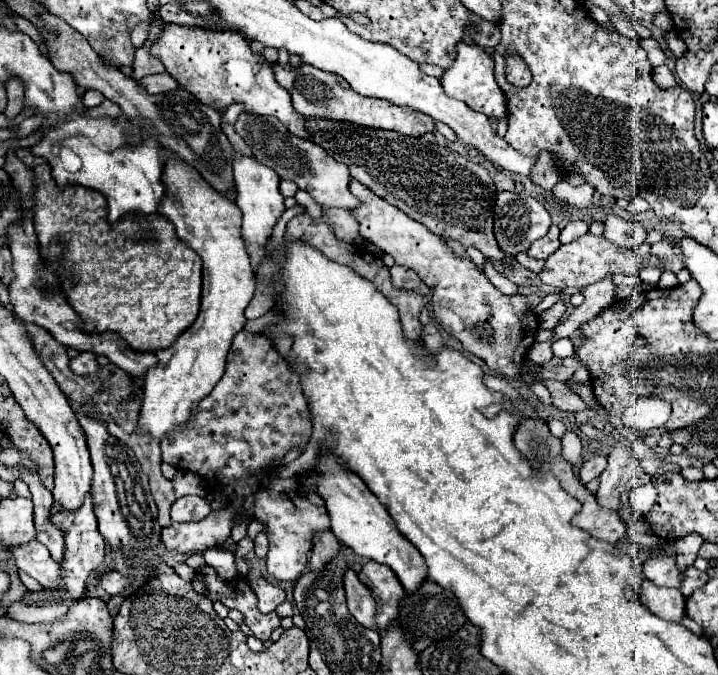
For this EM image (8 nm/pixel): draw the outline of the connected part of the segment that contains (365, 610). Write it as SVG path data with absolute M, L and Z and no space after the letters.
M348 569L344 577L344 589L346 589L346 601L348 601L348 611L356 617L360 625L366 629L376 629L376 603L372 599L372 593L364 583L360 583L358 575Z

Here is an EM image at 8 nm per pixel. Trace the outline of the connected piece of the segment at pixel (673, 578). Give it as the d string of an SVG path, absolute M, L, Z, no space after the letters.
M658 555L648 557L648 561L642 567L644 577L652 579L660 587L680 587L680 569L674 563L674 557Z

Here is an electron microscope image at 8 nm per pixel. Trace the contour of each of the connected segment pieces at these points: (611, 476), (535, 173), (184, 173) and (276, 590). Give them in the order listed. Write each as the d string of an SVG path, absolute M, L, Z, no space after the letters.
M590 423L580 424L579 429L590 439L604 441L610 447L608 467L600 475L600 489L596 493L596 501L600 503L600 507L618 511L622 505L620 495L630 493L632 489L638 487L634 481L634 477L640 475L638 461L630 449L630 445L626 441L618 439L616 435L604 435Z
M540 153L536 165L532 167L530 179L532 179L536 185L544 187L546 191L552 191L554 183L560 181L562 175L558 175L558 171L556 171L556 167L554 167L554 163L552 163L552 157L550 157L548 153Z
M176 155L166 157L162 183L164 199L160 201L158 213L168 217L178 237L202 257L204 285L198 319L168 349L156 353L158 365L146 373L140 427L158 439L174 425L186 423L192 417L192 407L196 407L224 375L230 343L246 325L244 309L252 301L256 289L256 277L240 235L242 211L238 205L216 193L194 167Z
M248 577L248 583L250 583L250 587L254 589L254 593L258 597L258 611L264 613L264 615L270 613L270 611L274 611L280 603L286 601L286 593L280 587L268 583L262 577L260 579Z

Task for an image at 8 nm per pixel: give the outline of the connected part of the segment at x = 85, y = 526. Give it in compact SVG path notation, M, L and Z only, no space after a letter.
M92 495L84 501L84 505L78 511L60 511L60 513L50 517L50 523L60 527L60 531L64 535L64 567L60 567L62 581L60 581L60 587L54 587L52 591L42 589L42 591L34 591L34 593L26 593L22 599L26 605L42 605L42 603L50 603L50 601L60 603L60 601L82 599L90 573L104 563L104 539L98 531Z

